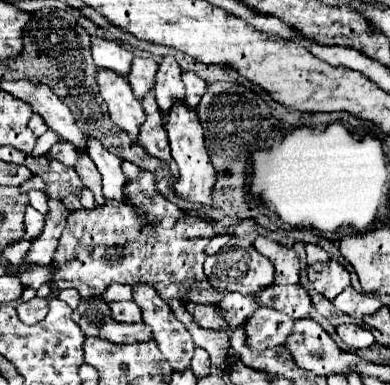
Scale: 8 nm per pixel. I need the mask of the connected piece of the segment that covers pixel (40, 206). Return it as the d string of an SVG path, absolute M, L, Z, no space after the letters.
M29 191L27 193L29 195L29 201L31 201L31 205L41 213L41 215L47 215L49 213L49 209L47 209L47 197L43 195L43 193L37 193L37 191Z

